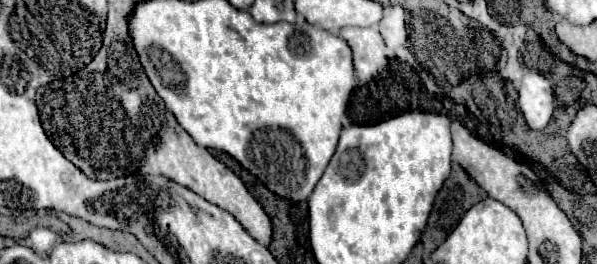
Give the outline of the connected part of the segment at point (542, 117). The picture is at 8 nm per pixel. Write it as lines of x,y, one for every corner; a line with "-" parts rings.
527,72
519,84
519,96
517,96
517,108
523,112
523,118
531,130
543,130
555,110
555,96
549,80
539,72

